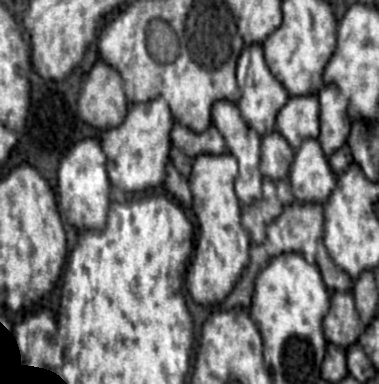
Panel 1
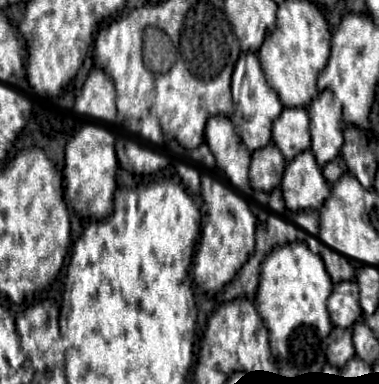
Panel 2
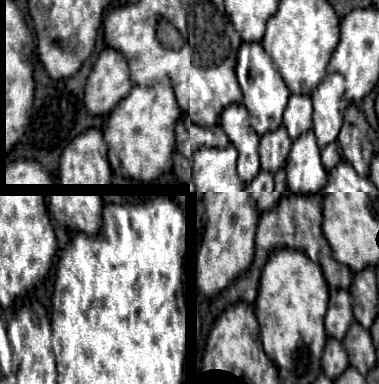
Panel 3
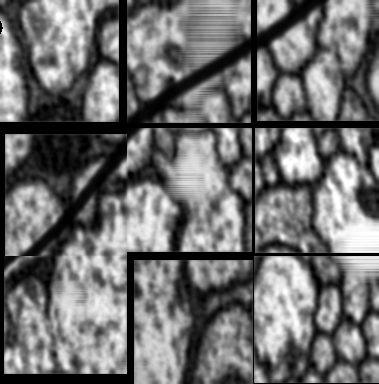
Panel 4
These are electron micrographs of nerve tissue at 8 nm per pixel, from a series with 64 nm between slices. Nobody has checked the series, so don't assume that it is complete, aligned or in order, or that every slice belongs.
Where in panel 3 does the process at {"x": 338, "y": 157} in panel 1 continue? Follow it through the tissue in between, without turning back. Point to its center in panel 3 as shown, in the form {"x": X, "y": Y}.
{"x": 331, "y": 157}

